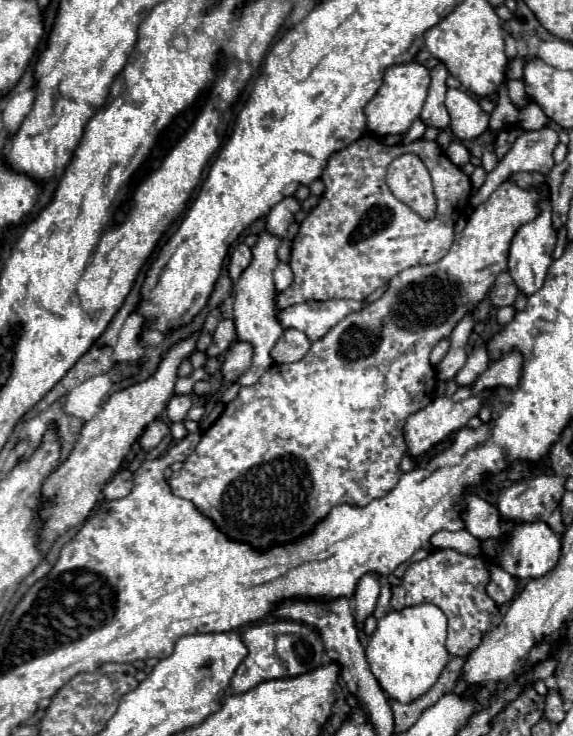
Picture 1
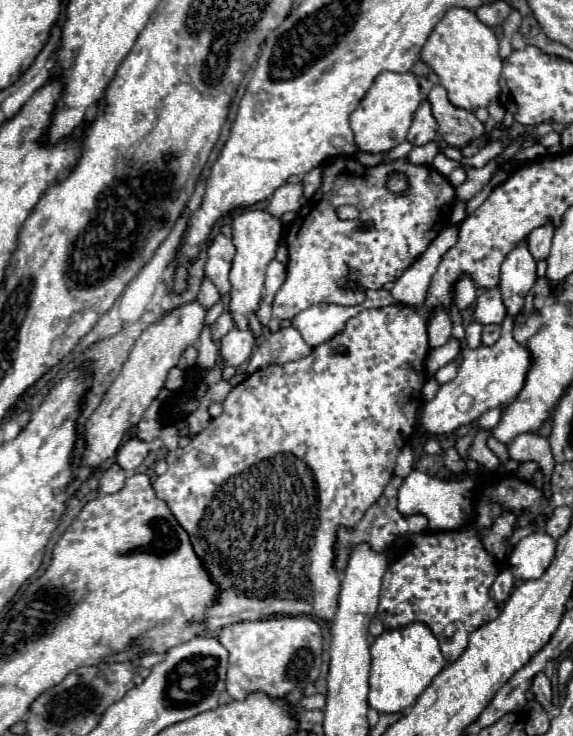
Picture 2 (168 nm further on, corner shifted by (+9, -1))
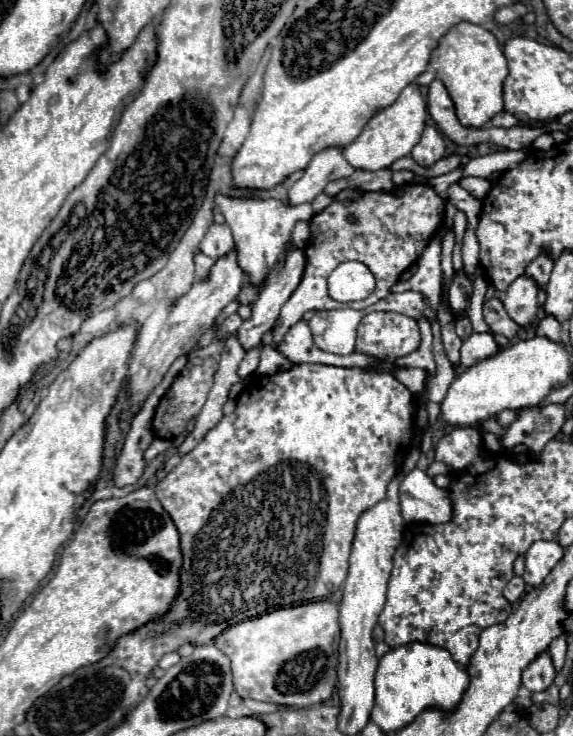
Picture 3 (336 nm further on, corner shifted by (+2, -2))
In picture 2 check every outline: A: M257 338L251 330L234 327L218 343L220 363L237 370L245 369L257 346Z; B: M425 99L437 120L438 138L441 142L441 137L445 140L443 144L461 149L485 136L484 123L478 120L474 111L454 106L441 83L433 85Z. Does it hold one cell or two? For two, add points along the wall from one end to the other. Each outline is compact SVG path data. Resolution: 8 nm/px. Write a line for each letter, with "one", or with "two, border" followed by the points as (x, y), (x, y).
A: one
B: one

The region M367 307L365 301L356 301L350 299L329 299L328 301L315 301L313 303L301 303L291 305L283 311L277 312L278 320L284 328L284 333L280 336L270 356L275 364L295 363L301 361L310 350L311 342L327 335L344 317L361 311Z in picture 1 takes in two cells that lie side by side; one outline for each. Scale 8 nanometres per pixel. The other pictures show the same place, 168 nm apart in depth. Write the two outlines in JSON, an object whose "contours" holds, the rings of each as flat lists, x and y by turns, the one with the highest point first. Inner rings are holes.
{"contours":[[[329,299,291,305,277,312,283,328,298,329,308,336,311,342,327,335,344,317,367,307,365,301,350,299]],[[284,328,284,333,271,349,270,356,275,364,295,363,295,361,301,361,308,354,310,346,311,341,303,331]]]}

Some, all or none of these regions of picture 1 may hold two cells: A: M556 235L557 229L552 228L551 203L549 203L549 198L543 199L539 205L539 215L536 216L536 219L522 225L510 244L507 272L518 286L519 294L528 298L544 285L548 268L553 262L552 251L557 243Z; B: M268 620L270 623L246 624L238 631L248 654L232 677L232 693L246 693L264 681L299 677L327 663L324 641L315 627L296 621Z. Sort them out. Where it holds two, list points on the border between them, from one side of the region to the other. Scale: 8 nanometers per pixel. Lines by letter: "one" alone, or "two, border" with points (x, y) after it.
A: one
B: one

